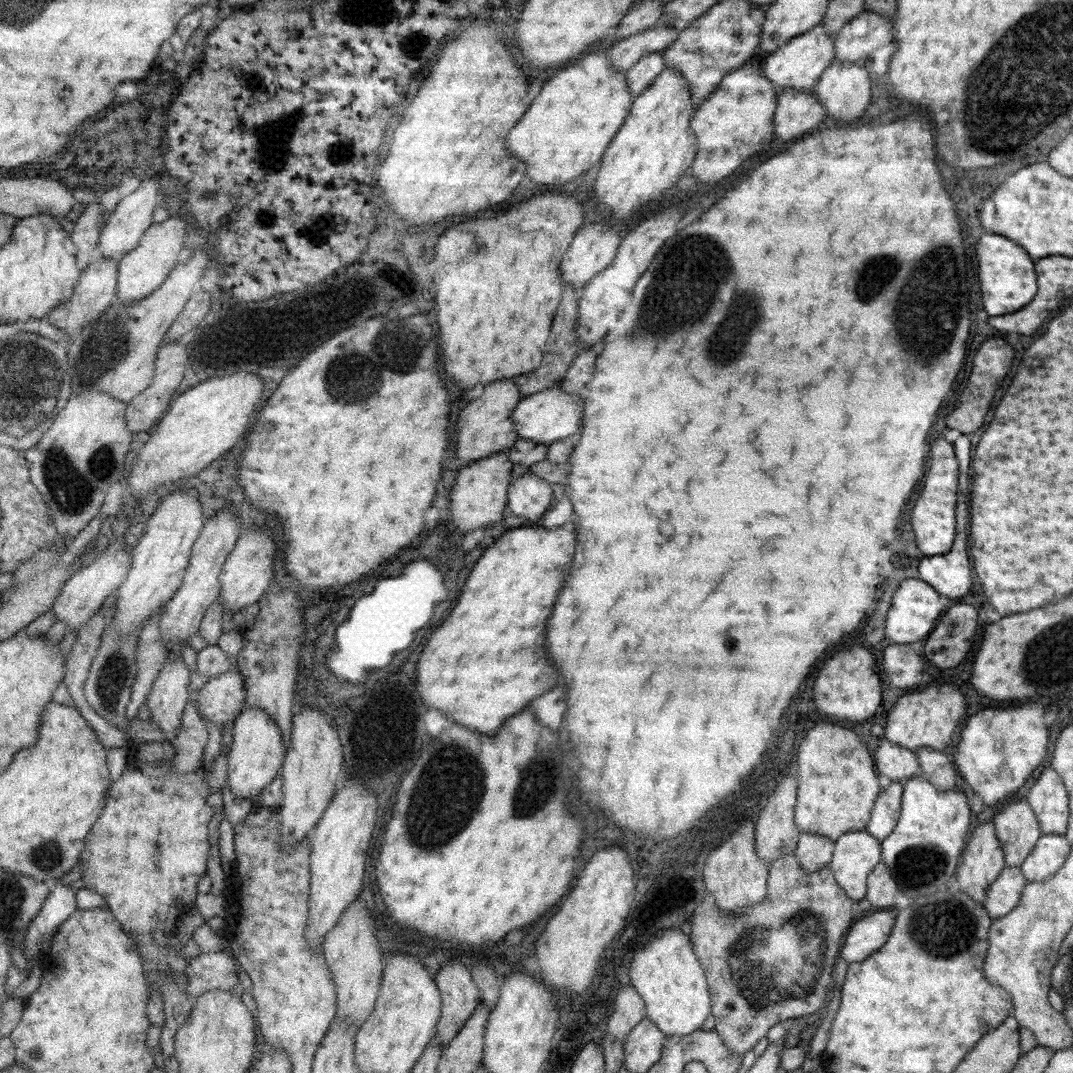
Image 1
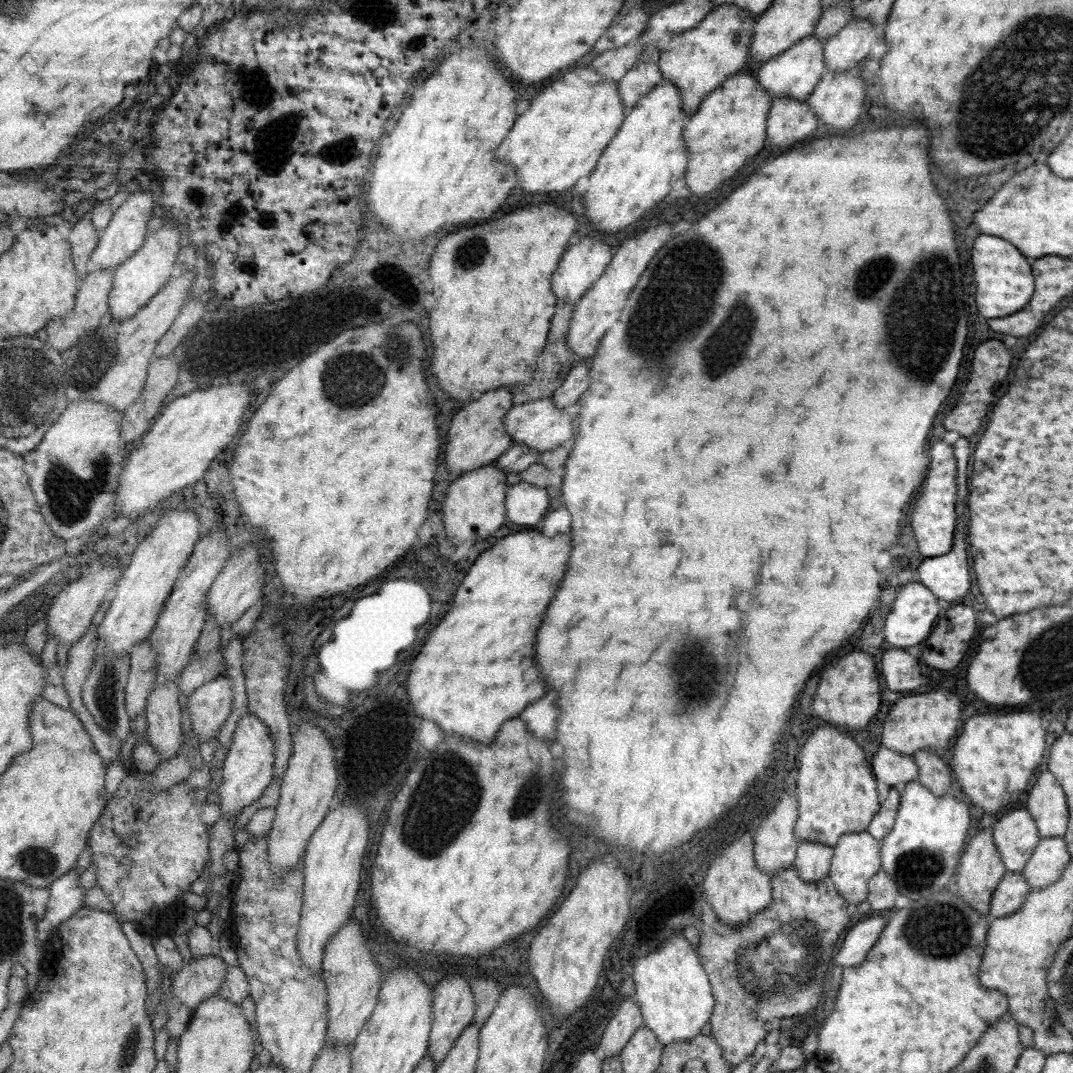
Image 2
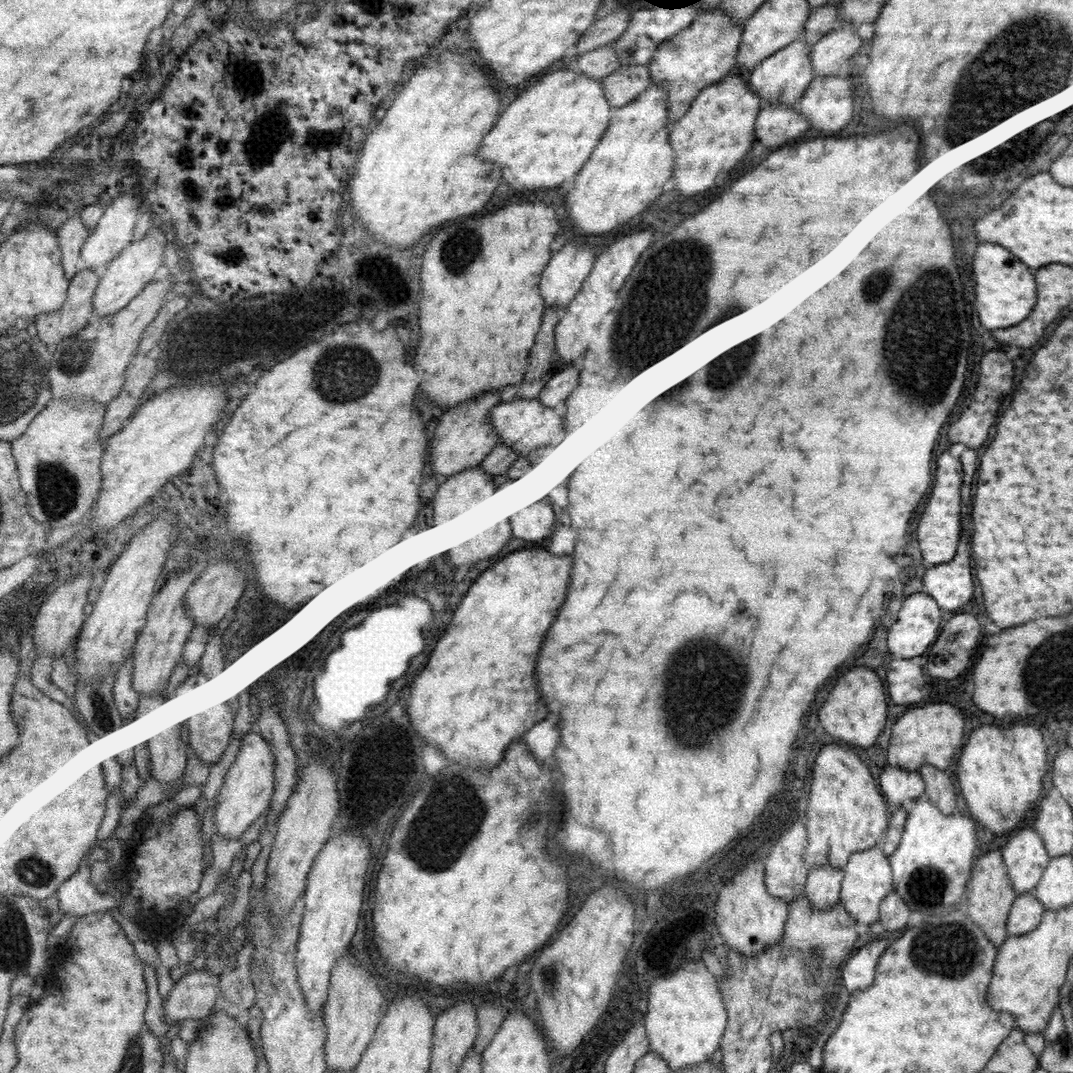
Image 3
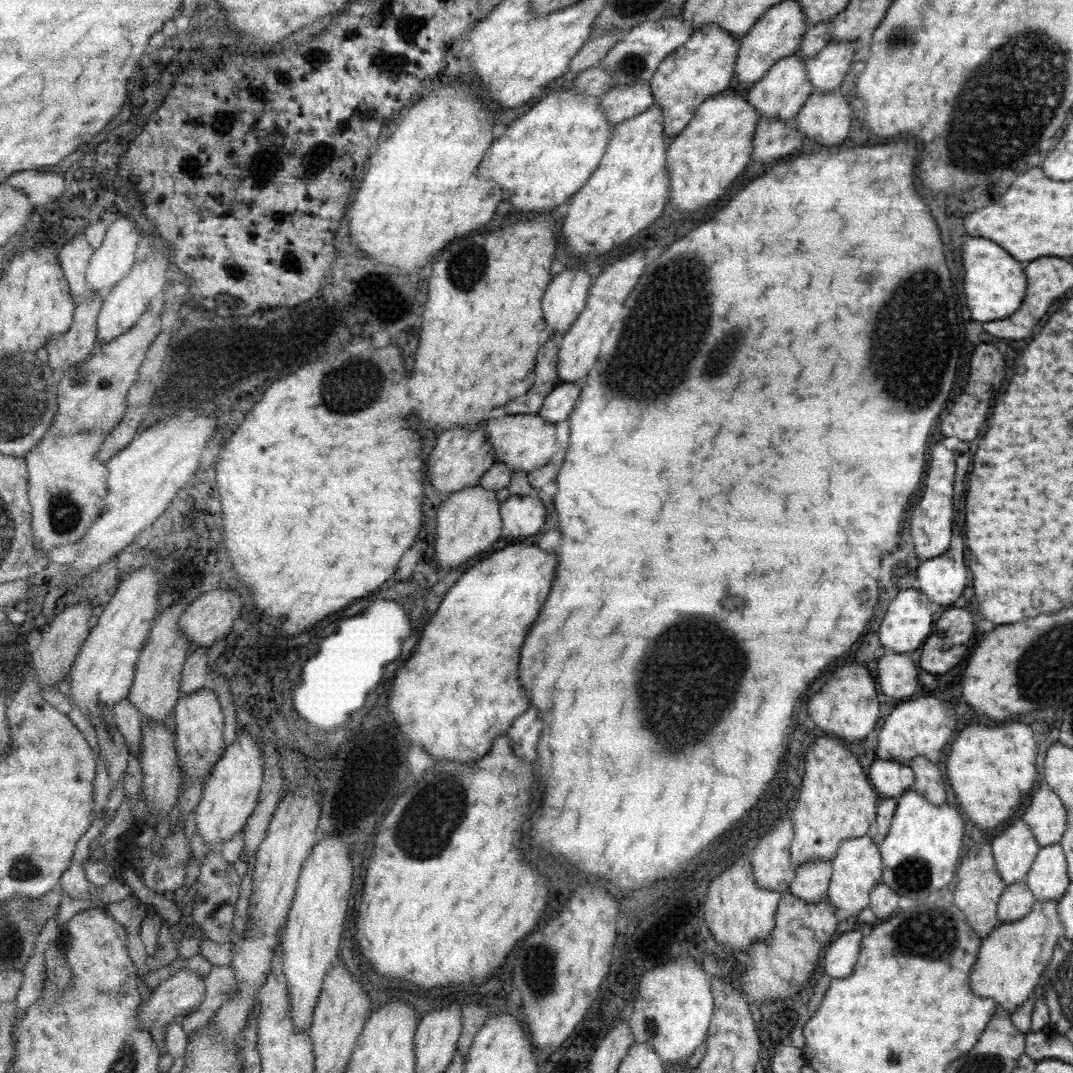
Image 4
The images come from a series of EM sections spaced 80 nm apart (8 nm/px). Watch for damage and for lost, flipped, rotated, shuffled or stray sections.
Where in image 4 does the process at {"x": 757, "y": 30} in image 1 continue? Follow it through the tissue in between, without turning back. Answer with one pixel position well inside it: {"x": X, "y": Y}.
{"x": 704, "y": 67}

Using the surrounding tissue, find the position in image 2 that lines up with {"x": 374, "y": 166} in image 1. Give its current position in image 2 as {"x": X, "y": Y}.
{"x": 374, "y": 166}

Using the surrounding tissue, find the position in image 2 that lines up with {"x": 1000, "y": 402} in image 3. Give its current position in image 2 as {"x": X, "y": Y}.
{"x": 994, "y": 393}

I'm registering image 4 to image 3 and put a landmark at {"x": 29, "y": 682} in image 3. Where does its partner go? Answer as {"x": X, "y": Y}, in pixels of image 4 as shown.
{"x": 35, "y": 690}

